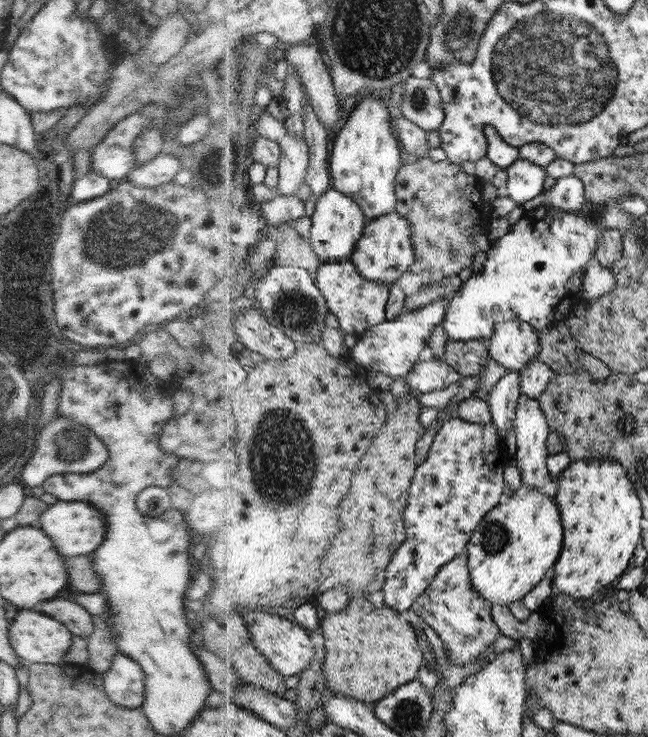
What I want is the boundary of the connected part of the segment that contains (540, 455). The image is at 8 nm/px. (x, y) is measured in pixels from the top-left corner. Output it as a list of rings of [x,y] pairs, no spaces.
[[[520,395],[518,405],[516,405],[516,417],[514,417],[513,430],[516,434],[517,451],[514,461],[520,468],[522,486],[534,485],[538,491],[553,495],[554,488],[552,475],[548,469],[548,424],[546,415],[540,410],[537,399],[532,399],[528,395]]]

